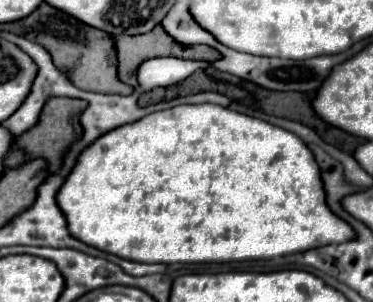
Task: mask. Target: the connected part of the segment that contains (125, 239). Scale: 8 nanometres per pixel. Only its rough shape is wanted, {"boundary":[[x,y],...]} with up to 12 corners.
{"boundary":[[179,105],[87,147],[71,235],[139,263],[345,243],[295,133]]}

